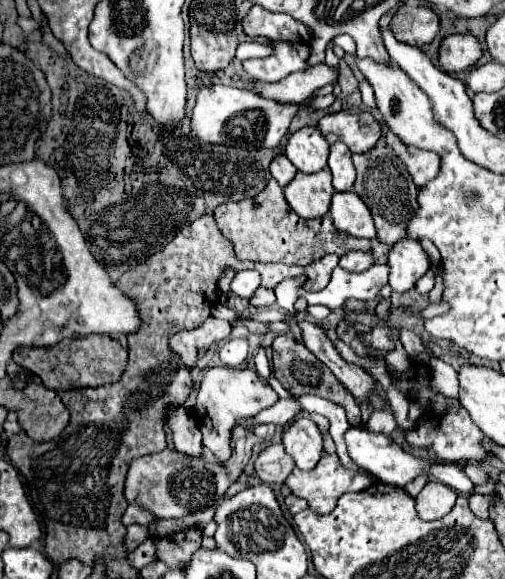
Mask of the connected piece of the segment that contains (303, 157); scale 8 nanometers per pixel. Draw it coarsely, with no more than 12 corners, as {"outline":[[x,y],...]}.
{"outline":[[303,126],[285,154],[299,172],[327,166],[329,144],[317,128]]}

